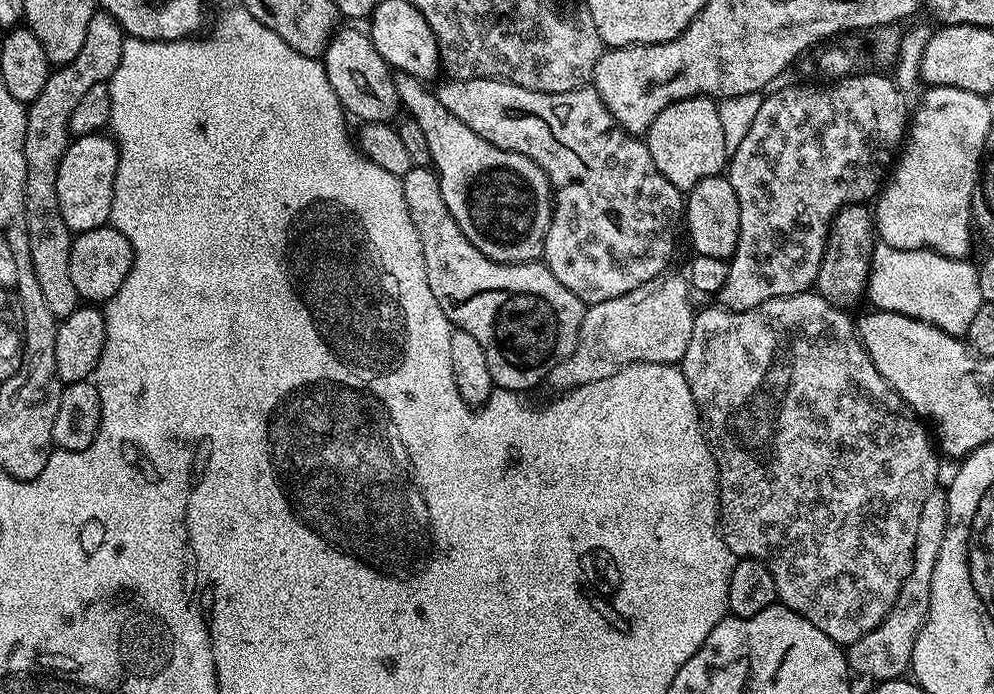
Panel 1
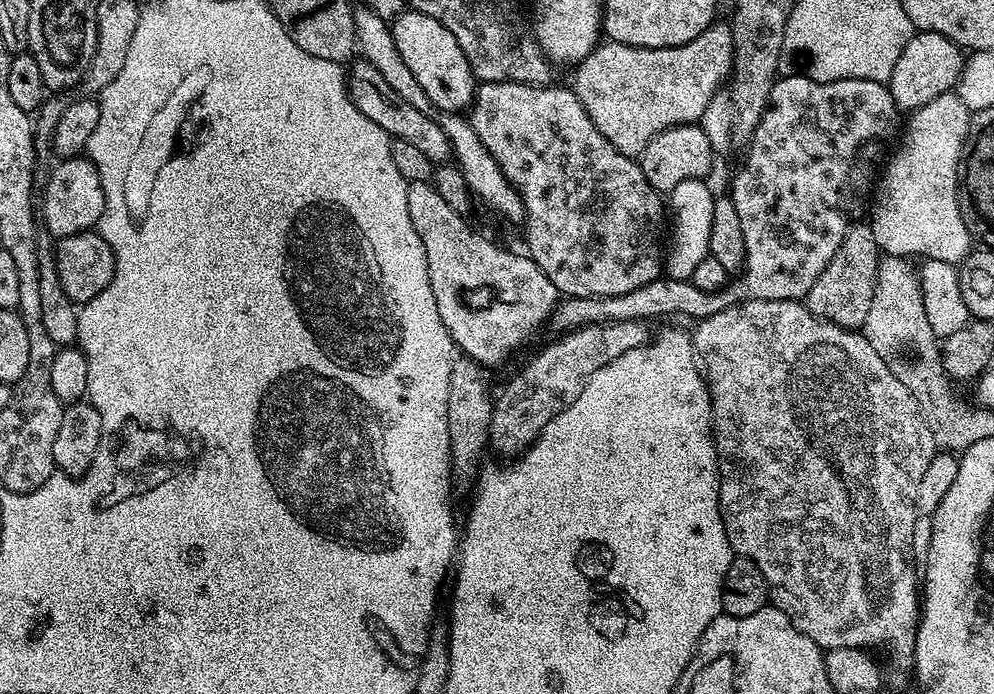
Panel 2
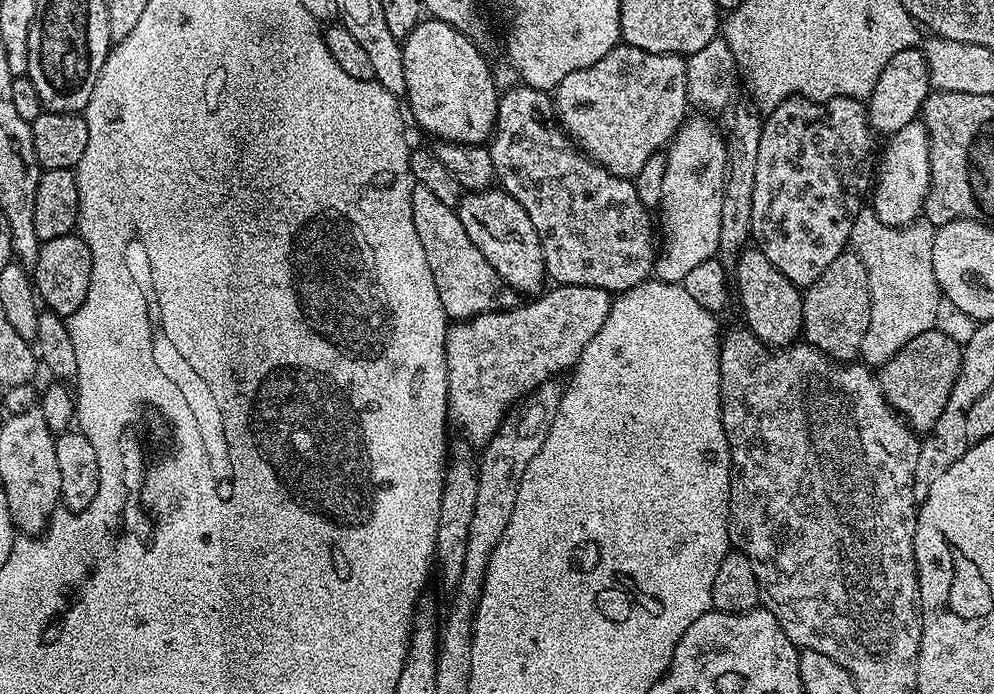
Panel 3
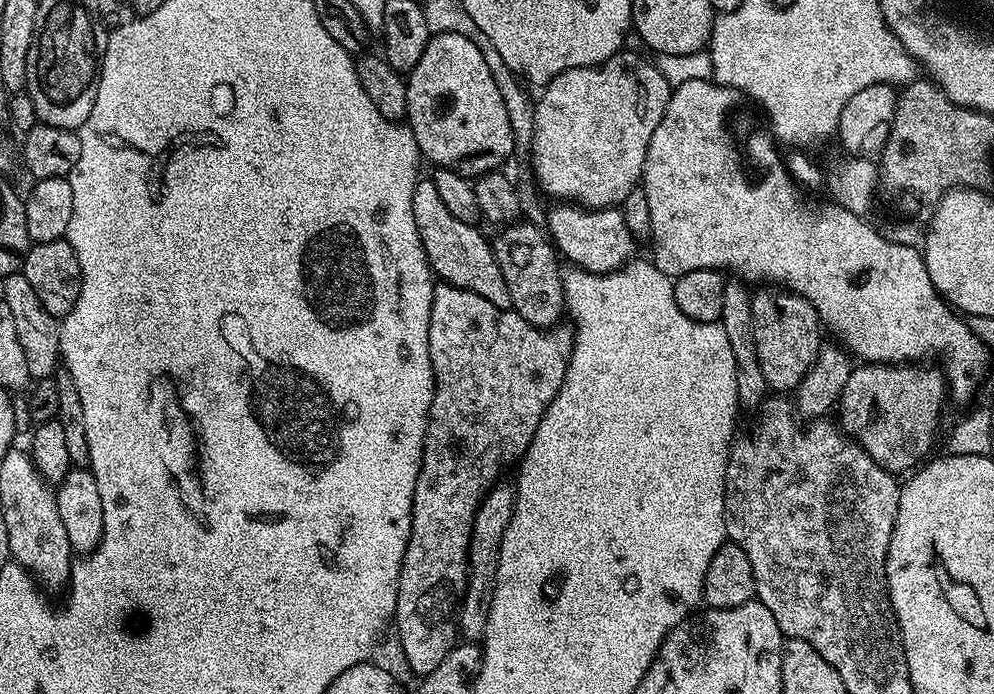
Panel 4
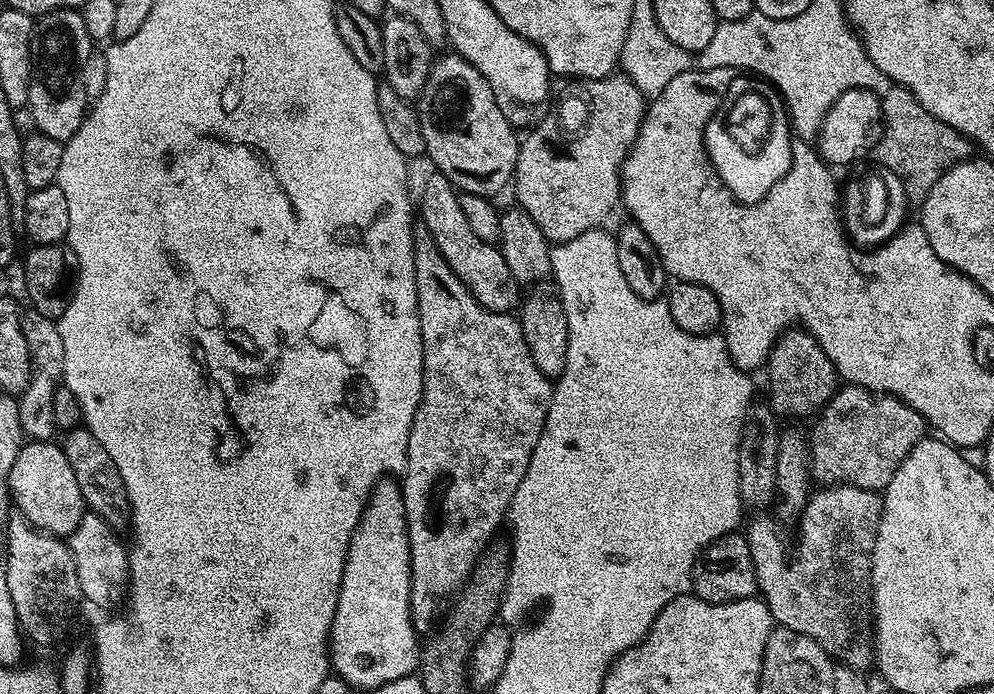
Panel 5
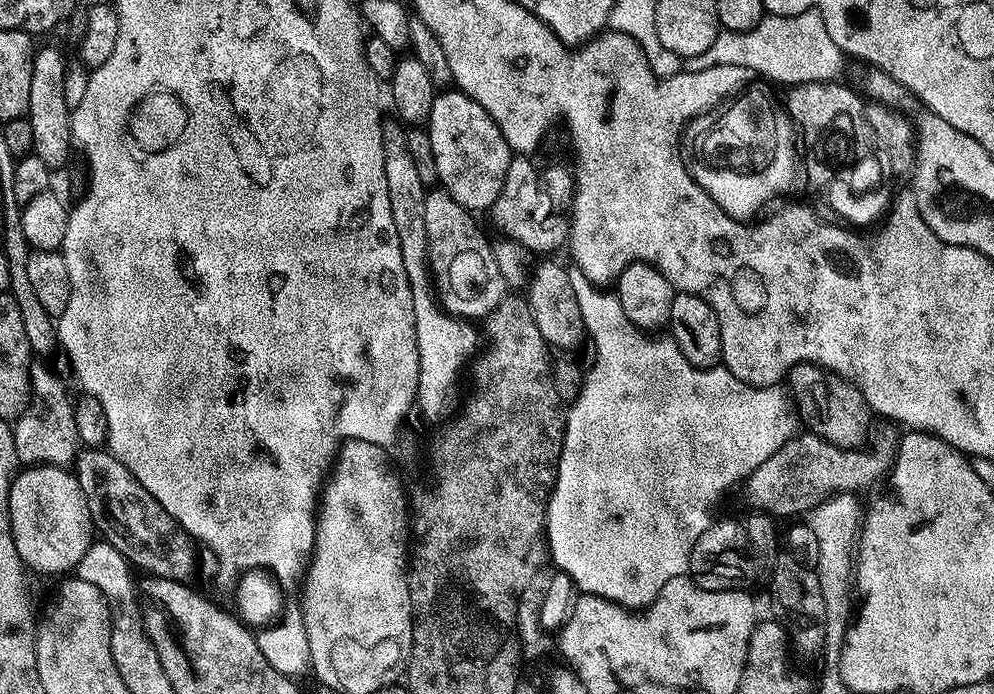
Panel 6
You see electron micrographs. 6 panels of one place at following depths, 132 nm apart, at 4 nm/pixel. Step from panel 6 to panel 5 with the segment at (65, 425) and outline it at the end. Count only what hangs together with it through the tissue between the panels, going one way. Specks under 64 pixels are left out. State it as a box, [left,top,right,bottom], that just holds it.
[19,310,64,441]

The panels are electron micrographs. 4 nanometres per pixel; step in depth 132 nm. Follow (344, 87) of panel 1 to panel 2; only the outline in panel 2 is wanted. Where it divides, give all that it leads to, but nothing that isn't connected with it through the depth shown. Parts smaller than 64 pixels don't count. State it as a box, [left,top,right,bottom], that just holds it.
[346,59,450,165]

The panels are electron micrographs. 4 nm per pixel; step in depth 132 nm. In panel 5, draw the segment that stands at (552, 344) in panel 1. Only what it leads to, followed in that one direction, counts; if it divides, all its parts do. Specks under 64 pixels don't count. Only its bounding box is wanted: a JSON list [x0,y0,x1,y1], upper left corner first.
[418,170,522,313]

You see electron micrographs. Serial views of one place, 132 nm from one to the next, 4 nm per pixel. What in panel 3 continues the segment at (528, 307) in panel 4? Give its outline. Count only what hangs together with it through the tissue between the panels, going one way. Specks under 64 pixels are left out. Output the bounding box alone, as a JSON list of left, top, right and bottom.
[457,188,547,298]

